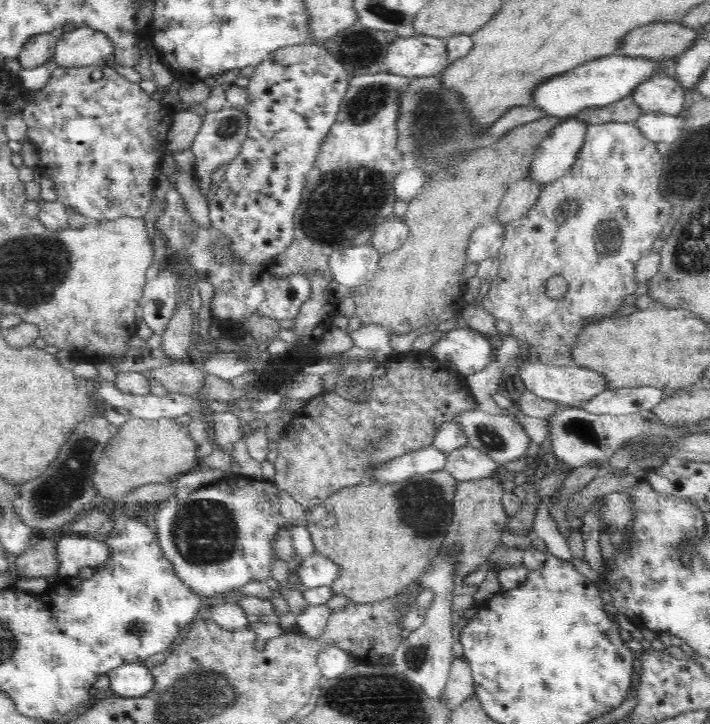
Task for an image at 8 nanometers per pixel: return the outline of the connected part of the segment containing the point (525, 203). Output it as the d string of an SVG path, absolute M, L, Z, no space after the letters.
M528 176L513 182L504 194L494 219L507 225L511 220L525 215L537 202L542 189L538 181L532 181L532 177Z

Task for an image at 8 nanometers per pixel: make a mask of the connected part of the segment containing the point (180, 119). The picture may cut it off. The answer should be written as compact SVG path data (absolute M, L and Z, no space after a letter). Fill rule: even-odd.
M176 108L167 134L166 147L171 153L188 149L200 130L203 118L194 111Z

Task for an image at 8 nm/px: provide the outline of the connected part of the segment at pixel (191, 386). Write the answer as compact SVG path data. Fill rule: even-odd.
M186 360L147 370L144 377L160 381L167 392L196 396L204 391L206 374L206 371Z

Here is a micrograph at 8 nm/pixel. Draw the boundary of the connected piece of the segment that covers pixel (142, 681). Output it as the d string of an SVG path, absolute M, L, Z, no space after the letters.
M129 662L108 673L110 689L119 696L142 697L154 687L154 675L144 663Z

